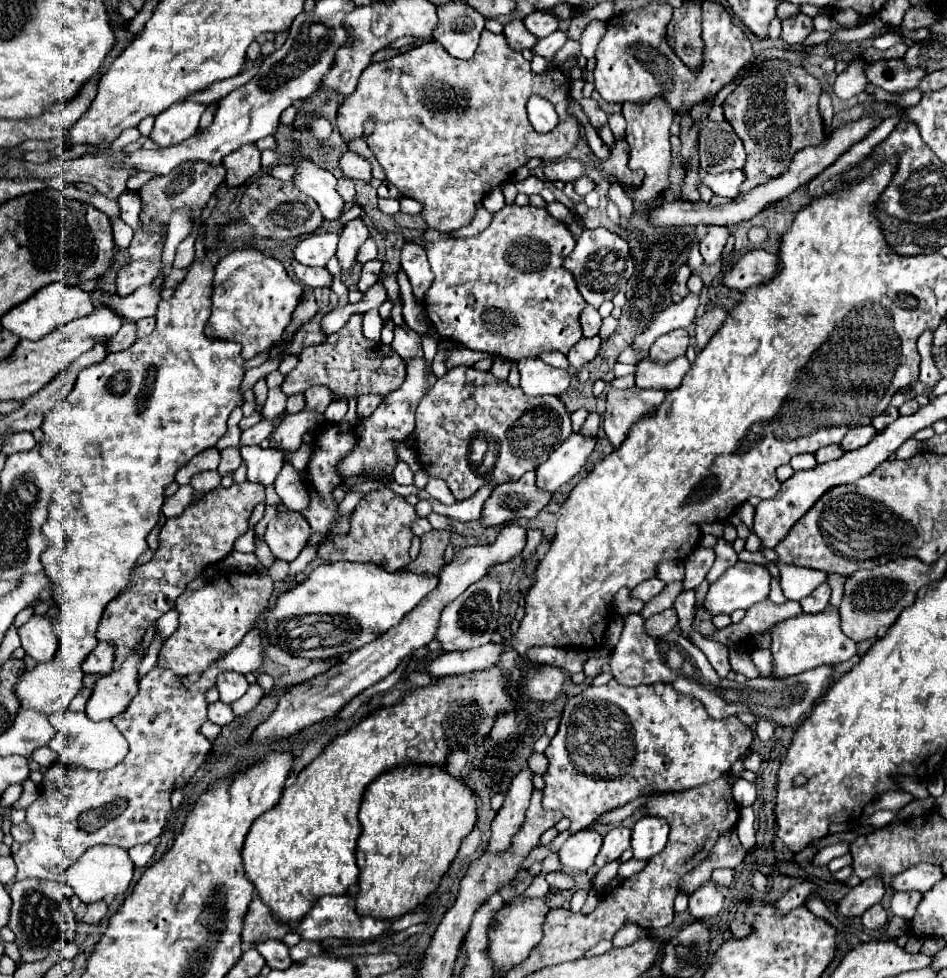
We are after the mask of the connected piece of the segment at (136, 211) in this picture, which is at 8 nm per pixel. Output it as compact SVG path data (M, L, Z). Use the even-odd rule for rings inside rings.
M125 190L121 196L119 196L119 208L121 208L121 220L125 224L129 224L131 228L139 230L141 226L141 198L137 192L131 192L131 190Z

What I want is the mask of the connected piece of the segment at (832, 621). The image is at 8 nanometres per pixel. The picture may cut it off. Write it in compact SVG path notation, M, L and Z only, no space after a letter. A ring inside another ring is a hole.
M827 606L819 614L801 614L775 624L771 630L771 652L775 656L773 678L787 678L821 664L839 664L857 652L857 644L841 630L841 614L837 606Z

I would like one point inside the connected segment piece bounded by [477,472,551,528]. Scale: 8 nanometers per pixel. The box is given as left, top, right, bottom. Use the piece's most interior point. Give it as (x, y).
(519, 498)

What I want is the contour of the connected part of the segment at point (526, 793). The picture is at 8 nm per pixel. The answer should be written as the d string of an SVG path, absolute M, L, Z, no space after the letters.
M531 770L519 772L513 778L511 788L505 796L505 802L491 822L491 840L489 840L489 846L487 846L489 854L499 856L499 854L507 852L513 836L523 826L525 812L529 808L529 800L531 800L531 794L533 794L531 778L533 778Z

